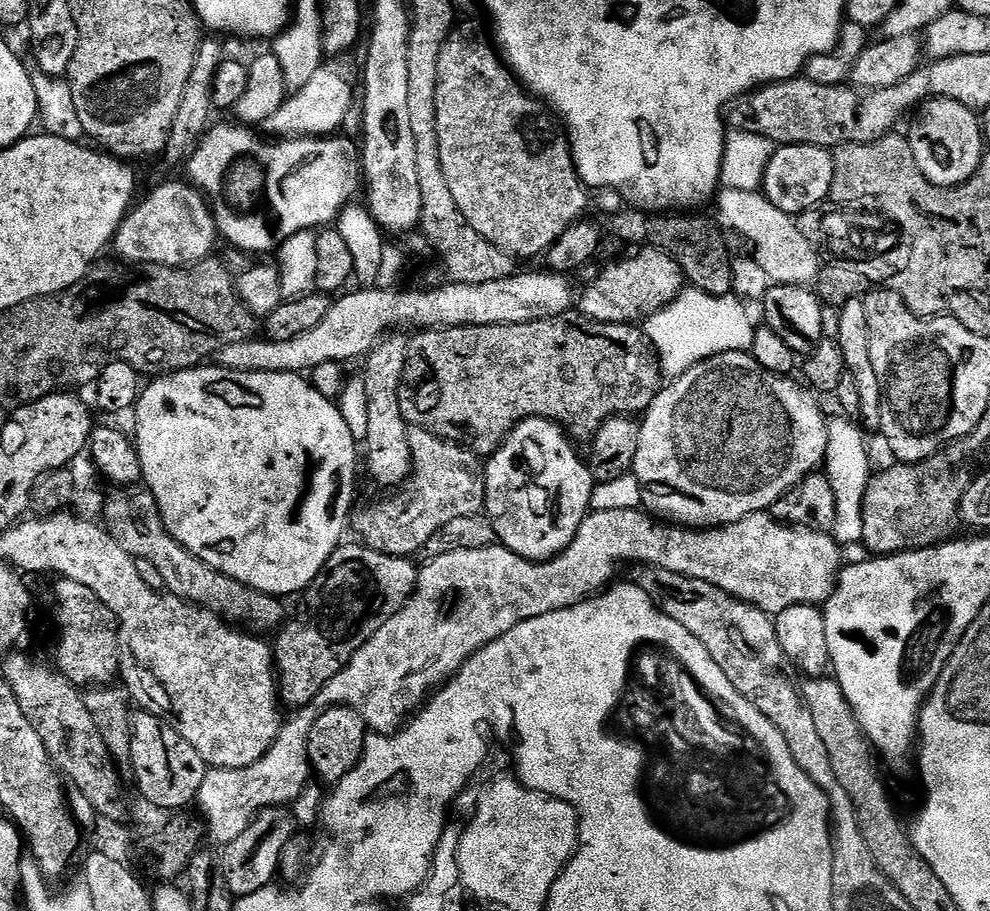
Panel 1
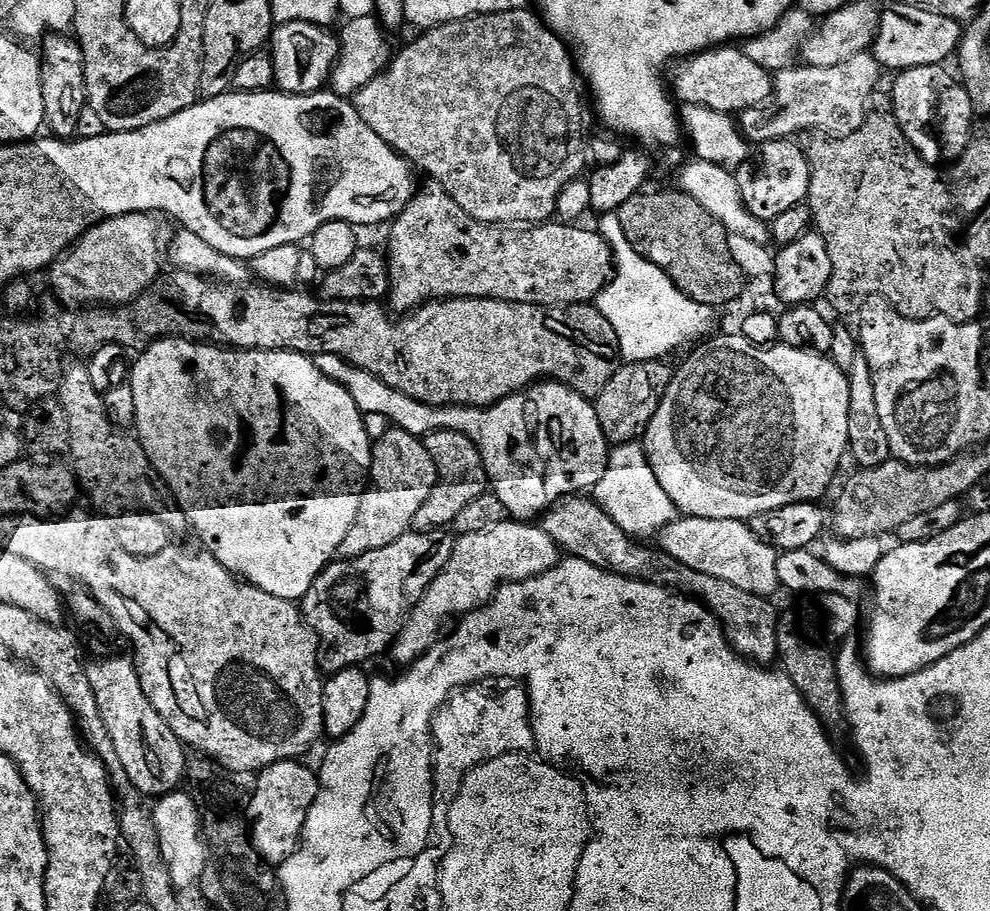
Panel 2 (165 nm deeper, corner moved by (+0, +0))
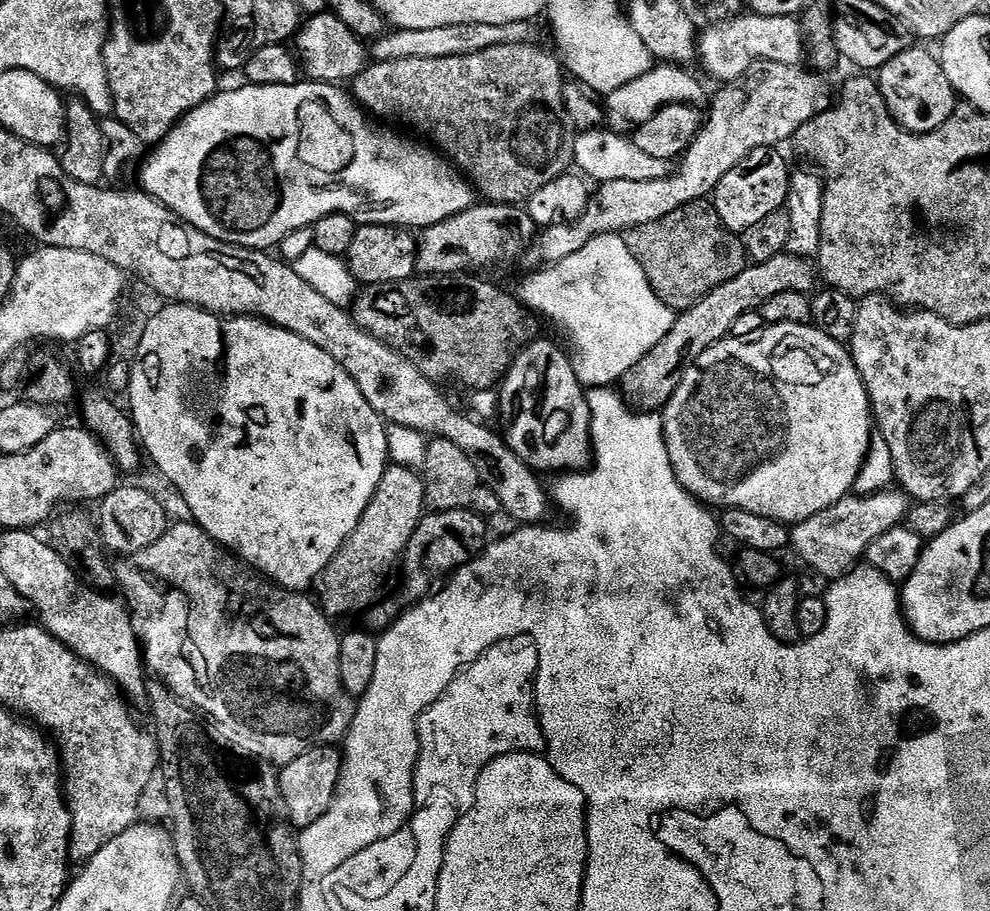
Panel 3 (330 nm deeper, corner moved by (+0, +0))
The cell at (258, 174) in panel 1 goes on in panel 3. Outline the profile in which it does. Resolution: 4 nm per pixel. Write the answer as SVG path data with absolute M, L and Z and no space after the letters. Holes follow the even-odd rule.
M301 82L290 86L243 86L233 92L221 91L204 104L197 106L188 113L159 144L151 149L152 152L143 161L144 169L140 172L143 191L152 195L159 204L165 204L173 214L180 216L187 224L210 234L210 238L218 238L227 244L237 244L239 248L254 248L257 250L272 250L290 234L299 228L312 228L320 219L328 215L346 215L357 225L362 224L394 224L409 230L423 230L450 218L454 214L462 214L462 210L477 203L478 196L471 184L439 151L431 147L423 148L388 126L381 126L370 119L355 99L343 87L335 84L319 82Z

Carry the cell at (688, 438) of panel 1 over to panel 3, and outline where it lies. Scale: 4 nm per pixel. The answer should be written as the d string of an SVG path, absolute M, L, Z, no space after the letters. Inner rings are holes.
M769 324L759 334L751 338L729 338L719 340L710 350L706 350L686 370L678 390L670 402L662 409L664 418L664 441L670 454L670 462L680 485L691 496L705 505L717 504L720 510L741 508L750 514L779 520L785 526L795 526L800 521L824 512L830 506L843 500L852 492L858 470L868 453L874 435L872 405L868 402L868 392L852 361L851 351L843 343L828 338L826 334L809 324Z

